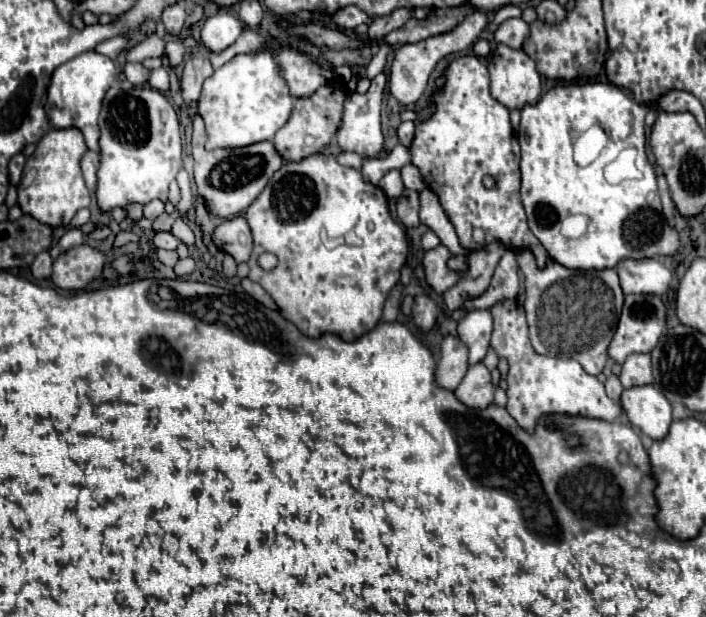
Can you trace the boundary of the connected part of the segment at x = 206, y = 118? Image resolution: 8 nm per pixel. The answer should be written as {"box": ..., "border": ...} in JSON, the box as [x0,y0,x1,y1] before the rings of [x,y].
{"box":[199,54,293,150],"border":[[[239,54],[223,64],[203,84],[199,116],[207,130],[207,150],[241,148],[263,140],[273,140],[275,132],[287,122],[293,108],[287,84],[279,78],[271,54]]]}

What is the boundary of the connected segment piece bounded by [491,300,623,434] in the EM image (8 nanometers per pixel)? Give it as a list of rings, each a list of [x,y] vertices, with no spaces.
[[[501,300],[491,308],[495,328],[491,336],[491,348],[497,352],[499,358],[509,362],[507,374],[507,412],[517,420],[517,424],[525,432],[535,432],[535,424],[545,414],[569,414],[569,416],[583,416],[583,418],[599,418],[613,422],[623,414],[621,406],[613,402],[607,394],[603,384],[587,374],[579,362],[541,356],[533,350],[529,340],[529,328],[525,322],[525,310],[513,300]]]

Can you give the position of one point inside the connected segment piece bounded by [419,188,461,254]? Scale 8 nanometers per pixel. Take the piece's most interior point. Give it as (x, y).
(431, 214)

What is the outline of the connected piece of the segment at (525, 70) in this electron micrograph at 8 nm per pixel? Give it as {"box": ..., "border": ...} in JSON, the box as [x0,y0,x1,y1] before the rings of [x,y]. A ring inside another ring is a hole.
{"box":[489,44,541,110],"border":[[[497,44],[489,62],[491,96],[509,110],[535,104],[541,96],[541,78],[535,62],[523,52]]]}

